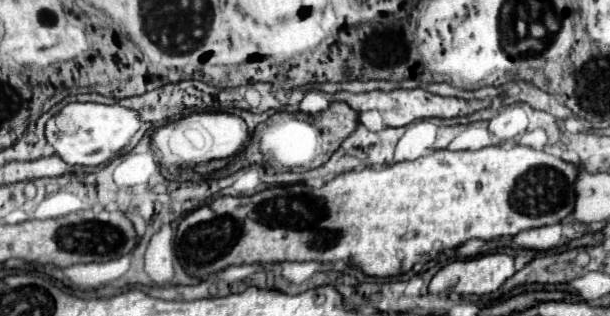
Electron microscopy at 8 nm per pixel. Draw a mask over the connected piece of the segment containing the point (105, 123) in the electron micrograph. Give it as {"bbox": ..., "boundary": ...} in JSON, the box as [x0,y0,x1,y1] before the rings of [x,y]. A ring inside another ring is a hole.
{"bbox":[45,103,141,167],"boundary":[[[69,103],[47,121],[45,139],[55,149],[55,155],[59,155],[65,163],[95,167],[107,163],[119,149],[123,149],[139,127],[141,123],[137,113],[121,105]]]}

